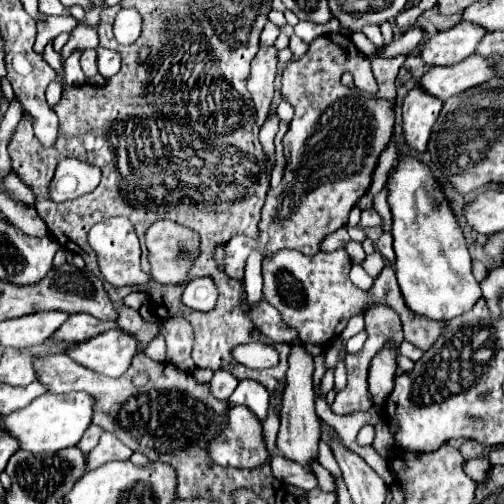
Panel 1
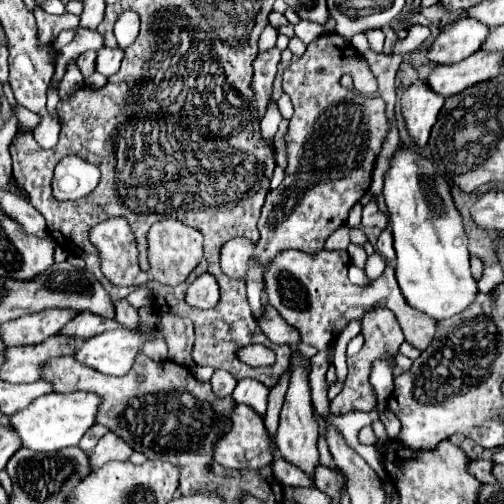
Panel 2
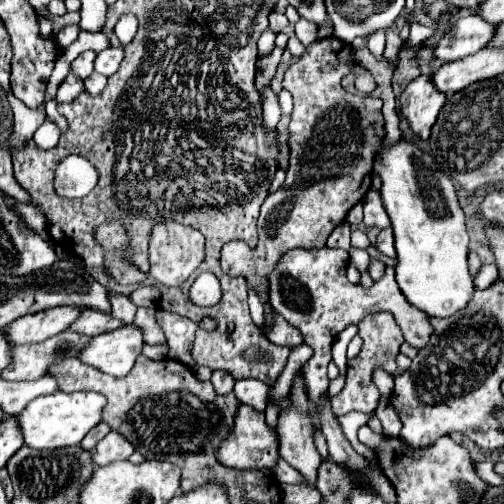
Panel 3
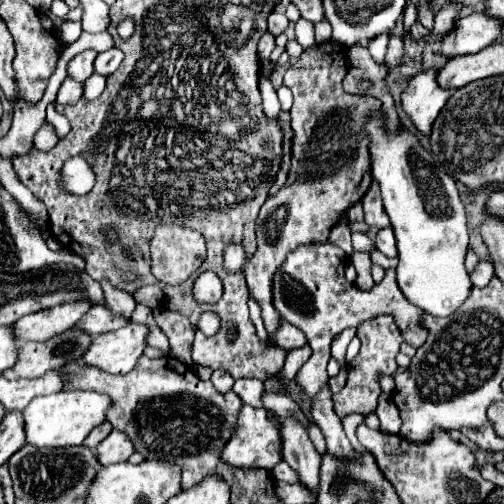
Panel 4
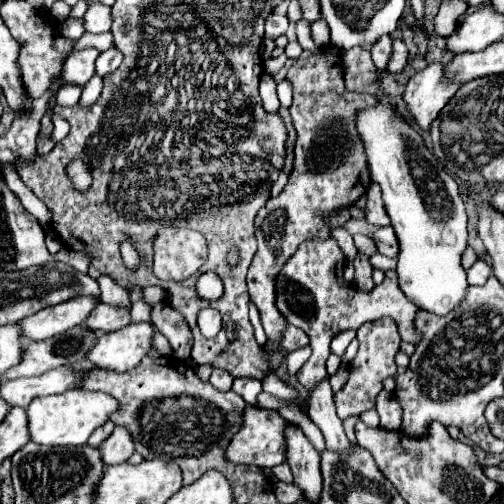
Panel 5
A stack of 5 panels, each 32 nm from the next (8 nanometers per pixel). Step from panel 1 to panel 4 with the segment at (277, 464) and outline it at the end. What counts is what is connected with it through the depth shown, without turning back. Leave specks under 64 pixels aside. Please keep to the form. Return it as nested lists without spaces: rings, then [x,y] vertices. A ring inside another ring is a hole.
[[[280,462],[278,466],[274,466],[274,468],[272,468],[272,476],[274,476],[276,480],[288,482],[288,484],[296,484],[296,482],[298,482],[296,472],[294,472],[286,462]]]

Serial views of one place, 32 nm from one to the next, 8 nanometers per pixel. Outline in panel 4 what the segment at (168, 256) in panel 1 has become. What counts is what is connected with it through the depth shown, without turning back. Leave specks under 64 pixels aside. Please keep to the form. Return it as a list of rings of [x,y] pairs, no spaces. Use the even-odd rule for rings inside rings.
[[[160,224],[150,242],[150,250],[152,250],[152,274],[162,284],[180,284],[188,280],[206,260],[204,236],[192,228],[184,228],[176,224]]]

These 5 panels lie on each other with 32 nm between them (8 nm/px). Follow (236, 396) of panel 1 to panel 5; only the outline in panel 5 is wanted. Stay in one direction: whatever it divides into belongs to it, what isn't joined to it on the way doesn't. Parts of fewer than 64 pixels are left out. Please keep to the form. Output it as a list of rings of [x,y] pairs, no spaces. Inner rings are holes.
[[[234,378],[232,390],[236,394],[240,394],[250,406],[256,406],[256,396],[260,394],[262,384],[260,384],[260,380],[252,380],[252,378]]]

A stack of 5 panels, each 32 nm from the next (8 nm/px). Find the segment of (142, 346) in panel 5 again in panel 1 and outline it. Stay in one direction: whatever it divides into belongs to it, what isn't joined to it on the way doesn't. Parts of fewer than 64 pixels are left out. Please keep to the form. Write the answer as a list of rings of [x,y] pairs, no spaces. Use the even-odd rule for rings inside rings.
[[[116,328],[102,332],[90,340],[84,340],[82,344],[74,346],[68,356],[72,356],[74,362],[100,372],[110,378],[122,376],[136,356],[138,340],[130,336],[128,332]]]

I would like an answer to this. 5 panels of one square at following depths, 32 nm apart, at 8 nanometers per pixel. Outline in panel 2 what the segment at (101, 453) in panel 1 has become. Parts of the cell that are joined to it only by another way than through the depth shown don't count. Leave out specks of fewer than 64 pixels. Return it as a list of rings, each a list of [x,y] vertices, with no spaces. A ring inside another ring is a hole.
[[[108,432],[96,444],[96,448],[90,456],[90,464],[92,464],[92,468],[98,468],[112,460],[128,460],[132,456],[132,452],[134,450],[128,444],[124,444],[124,440],[120,440],[114,432]]]

